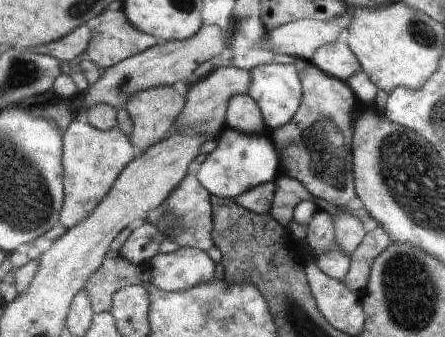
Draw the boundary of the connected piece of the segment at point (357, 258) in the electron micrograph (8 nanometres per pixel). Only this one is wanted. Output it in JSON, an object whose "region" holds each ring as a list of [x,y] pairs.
{"region":[[[382,226],[374,228],[367,232],[360,246],[352,254],[351,269],[348,270],[348,276],[344,277],[344,284],[352,292],[363,293],[369,277],[371,276],[372,262],[382,254],[392,244],[388,234],[382,230]]]}

